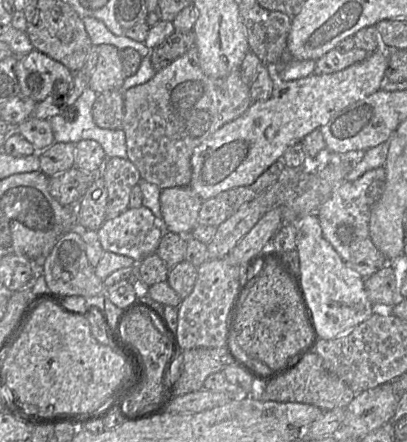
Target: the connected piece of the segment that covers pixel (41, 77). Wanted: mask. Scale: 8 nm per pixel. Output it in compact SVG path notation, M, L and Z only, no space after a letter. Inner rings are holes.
M35 49L18 58L16 75L20 95L35 102L42 102L49 96L65 96L74 87L72 71Z

